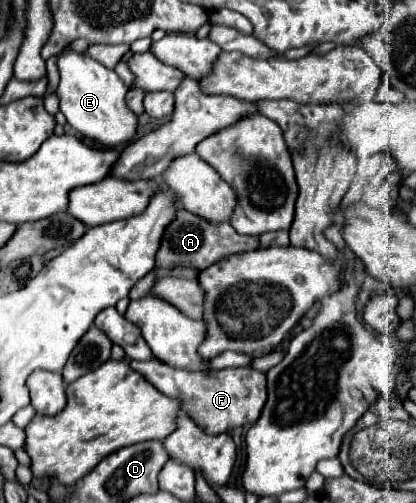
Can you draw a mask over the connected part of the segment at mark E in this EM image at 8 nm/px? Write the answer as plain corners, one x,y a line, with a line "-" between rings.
77,52
61,54
59,56
59,100
61,100
61,112
65,114
67,122
85,138
105,146
105,148
119,148
133,140
137,134
139,118
137,114
127,106
125,96
129,88
123,84
123,80
115,74
115,70
109,70
101,66
97,60
87,58

